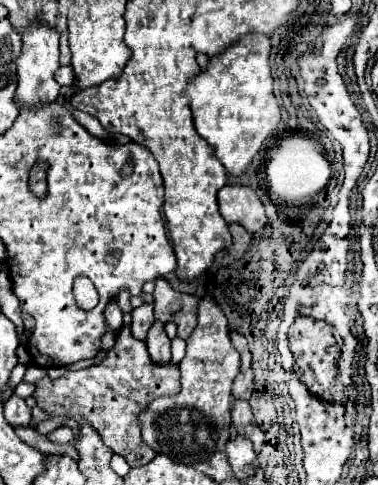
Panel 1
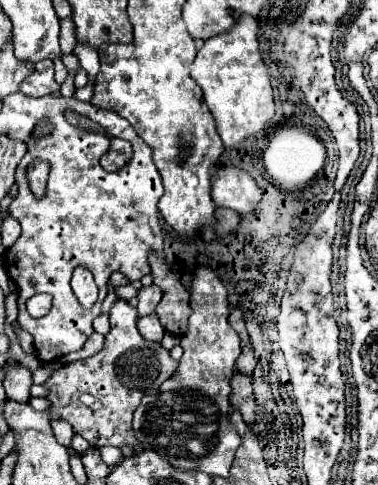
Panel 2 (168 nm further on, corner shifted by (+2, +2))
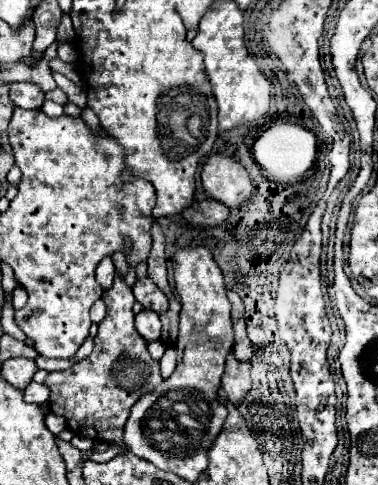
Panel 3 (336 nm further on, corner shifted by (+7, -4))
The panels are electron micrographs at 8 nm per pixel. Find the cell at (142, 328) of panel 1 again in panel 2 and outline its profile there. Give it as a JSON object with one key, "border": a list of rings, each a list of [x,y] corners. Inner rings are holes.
{"border":[[[151,284],[151,286],[143,286],[141,290],[139,290],[139,306],[137,306],[137,310],[139,310],[139,316],[143,316],[143,314],[153,314],[155,312],[155,306],[161,302],[161,298],[163,298],[163,292],[161,292],[161,288],[159,286],[155,286],[155,284]]]}

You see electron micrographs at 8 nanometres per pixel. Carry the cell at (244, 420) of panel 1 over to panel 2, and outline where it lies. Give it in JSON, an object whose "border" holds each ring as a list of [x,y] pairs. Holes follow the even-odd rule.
{"border":[[[237,372],[231,378],[231,404],[241,410],[243,420],[251,424],[255,420],[255,396],[251,386],[251,374]]]}

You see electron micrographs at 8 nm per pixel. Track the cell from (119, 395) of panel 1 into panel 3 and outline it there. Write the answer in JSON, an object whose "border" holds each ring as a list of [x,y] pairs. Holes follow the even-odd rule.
{"border":[[[116,276],[114,286],[104,292],[104,302],[108,312],[98,324],[92,354],[80,360],[68,372],[50,372],[44,384],[50,388],[50,410],[64,416],[74,434],[94,442],[122,446],[122,452],[128,452],[122,442],[124,424],[130,416],[132,404],[162,382],[160,362],[150,356],[146,340],[142,340],[134,328],[132,306],[136,300],[122,276]]]}

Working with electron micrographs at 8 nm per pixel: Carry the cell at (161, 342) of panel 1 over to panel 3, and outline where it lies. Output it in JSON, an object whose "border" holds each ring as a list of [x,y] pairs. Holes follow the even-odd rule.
{"border":[[[142,310],[140,314],[136,314],[136,330],[138,330],[138,334],[146,342],[158,340],[160,338],[160,320],[158,320],[158,314],[154,314],[150,310]]]}

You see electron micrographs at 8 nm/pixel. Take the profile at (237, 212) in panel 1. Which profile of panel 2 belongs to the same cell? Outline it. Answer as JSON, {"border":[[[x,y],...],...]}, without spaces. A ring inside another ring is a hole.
{"border":[[[219,166],[215,172],[211,198],[215,206],[233,208],[239,214],[249,214],[257,208],[261,200],[261,190],[245,170]]]}

